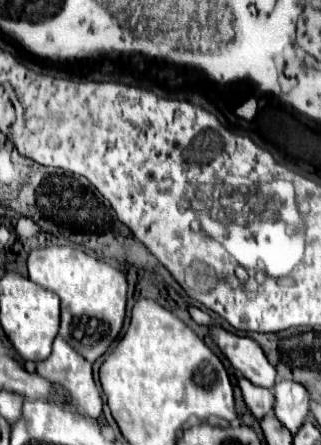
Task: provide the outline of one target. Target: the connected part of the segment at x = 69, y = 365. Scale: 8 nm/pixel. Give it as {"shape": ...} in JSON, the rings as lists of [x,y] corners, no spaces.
{"shape":[[[61,336],[53,340],[51,356],[37,364],[37,374],[67,388],[83,414],[99,418],[103,402],[91,374],[91,364],[61,340]]]}

